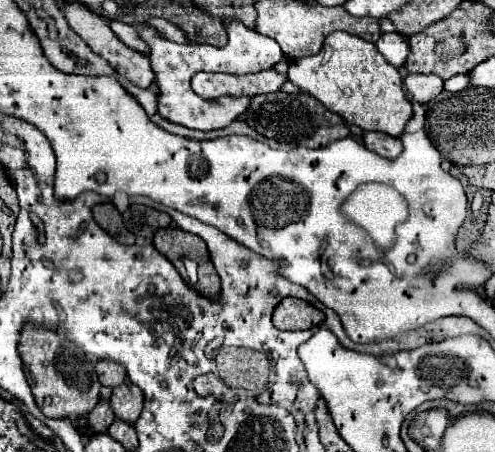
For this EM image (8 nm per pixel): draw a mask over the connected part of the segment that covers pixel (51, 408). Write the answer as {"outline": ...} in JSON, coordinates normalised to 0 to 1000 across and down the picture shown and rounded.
{"outline":[[[55,715],[42,732],[38,781],[46,794],[46,825],[55,830],[71,892],[87,918],[107,927],[160,923],[176,918],[196,896],[204,847],[192,825],[192,803],[180,799],[139,746],[87,719]]]}

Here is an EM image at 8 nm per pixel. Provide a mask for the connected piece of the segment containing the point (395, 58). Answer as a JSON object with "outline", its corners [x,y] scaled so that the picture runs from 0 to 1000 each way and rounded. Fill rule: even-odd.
{"outline":[[[774,73],[774,82],[758,95],[766,117],[798,148],[810,148],[826,122],[822,108],[822,82],[806,73]]]}

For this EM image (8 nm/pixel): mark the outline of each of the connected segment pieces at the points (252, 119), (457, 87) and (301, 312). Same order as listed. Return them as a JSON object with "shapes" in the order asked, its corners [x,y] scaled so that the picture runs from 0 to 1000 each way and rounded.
{"shapes":[[[[604,201],[604,206],[535,206],[535,210],[515,210],[507,215],[503,241],[495,246],[495,268],[503,281],[511,281],[519,294],[568,312],[568,316],[592,316],[592,321],[612,321],[624,330],[644,330],[657,325],[669,312],[693,308],[705,299],[705,285],[697,281],[697,268],[661,246],[653,228],[644,228],[636,215]]],[[[919,166],[919,170],[899,179],[899,197],[903,201],[931,201],[943,188],[947,188],[947,166]]],[[[588,657],[572,662],[568,675],[552,688],[552,719],[576,732],[628,728],[628,723],[648,719],[653,710],[657,710],[657,697],[644,684]]]]}

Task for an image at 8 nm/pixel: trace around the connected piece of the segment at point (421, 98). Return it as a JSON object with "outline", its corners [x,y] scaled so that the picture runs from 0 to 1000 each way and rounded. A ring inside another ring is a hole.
{"outline":[[[822,166],[818,192],[834,223],[867,228],[895,199],[895,177],[881,166]]]}

